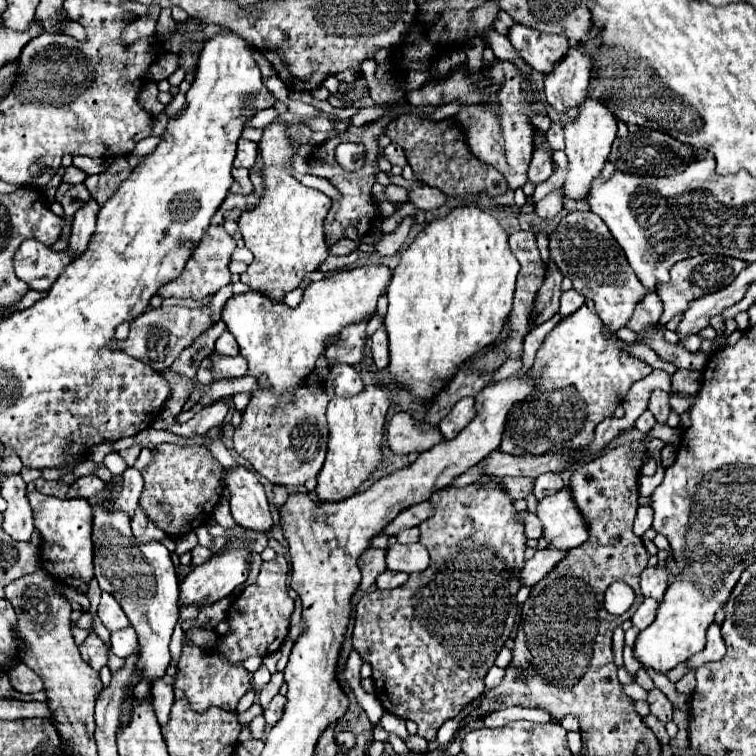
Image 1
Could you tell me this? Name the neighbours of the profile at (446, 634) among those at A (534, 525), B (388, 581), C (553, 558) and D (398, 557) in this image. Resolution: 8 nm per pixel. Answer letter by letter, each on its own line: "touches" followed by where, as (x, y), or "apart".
A: touches (524, 525)
B: touches (392, 588)
C: touches (520, 573)
D: touches (428, 558)

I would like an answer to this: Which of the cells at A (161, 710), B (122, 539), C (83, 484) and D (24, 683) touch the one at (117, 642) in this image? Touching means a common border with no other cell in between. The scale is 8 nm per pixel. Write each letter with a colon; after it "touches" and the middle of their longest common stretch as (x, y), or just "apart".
A: apart
B: touches (136, 637)
C: apart
D: apart

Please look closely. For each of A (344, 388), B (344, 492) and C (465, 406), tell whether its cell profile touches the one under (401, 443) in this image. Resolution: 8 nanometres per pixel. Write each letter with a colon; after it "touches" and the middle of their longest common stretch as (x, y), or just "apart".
A: apart
B: touches (384, 434)
C: touches (441, 432)

